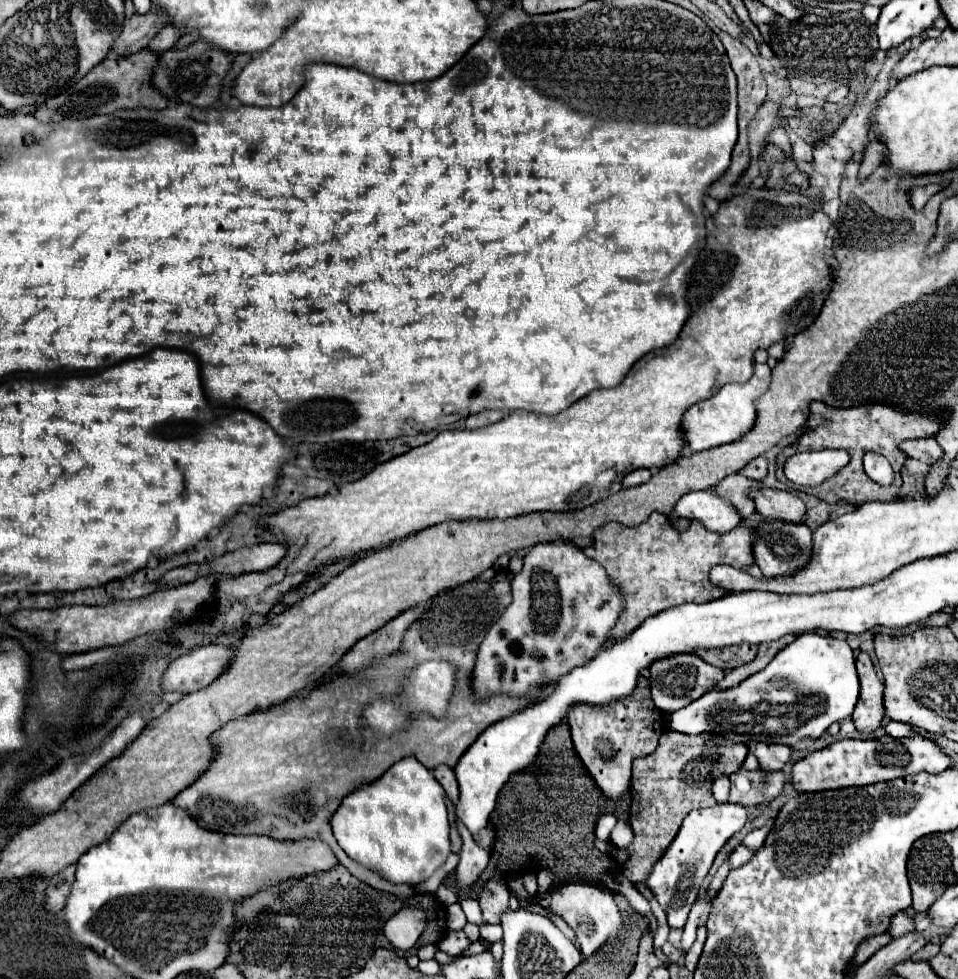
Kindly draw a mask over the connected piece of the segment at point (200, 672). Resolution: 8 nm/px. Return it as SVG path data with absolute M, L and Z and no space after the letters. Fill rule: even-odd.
M210 644L194 648L192 652L178 656L170 662L162 676L164 692L192 692L208 686L216 676L224 672L224 666L232 660L232 648Z

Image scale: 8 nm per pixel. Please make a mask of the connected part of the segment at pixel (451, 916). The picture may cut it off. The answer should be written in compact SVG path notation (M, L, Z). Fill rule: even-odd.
M452 904L448 908L448 928L450 930L462 930L466 926L466 916L460 908L460 904Z

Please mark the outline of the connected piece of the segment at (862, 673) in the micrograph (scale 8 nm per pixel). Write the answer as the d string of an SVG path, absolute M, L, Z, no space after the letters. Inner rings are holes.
M866 652L858 654L856 670L860 678L860 698L854 708L852 720L862 734L872 734L884 718L884 684L878 680L872 660Z

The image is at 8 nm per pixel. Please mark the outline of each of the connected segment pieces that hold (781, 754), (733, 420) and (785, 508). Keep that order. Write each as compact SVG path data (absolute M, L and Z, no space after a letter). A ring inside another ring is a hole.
M748 742L750 752L756 754L760 766L764 770L782 770L784 764L790 760L794 750L782 744L762 744L762 742Z
M756 364L754 376L748 382L726 384L712 398L702 400L700 404L694 404L688 410L688 414L684 414L684 432L686 432L688 448L694 452L708 450L708 448L736 442L742 436L746 436L748 430L752 430L752 426L756 422L754 400L760 398L760 394L764 394L770 388L770 374L772 374L772 370L768 364Z
M762 484L760 488L752 488L750 496L756 504L756 512L764 518L780 518L784 522L798 524L806 516L806 506L796 494L774 490Z

